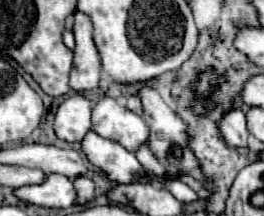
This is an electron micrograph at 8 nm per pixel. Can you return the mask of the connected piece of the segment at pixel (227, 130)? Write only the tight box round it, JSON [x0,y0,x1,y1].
[221,109,247,147]

